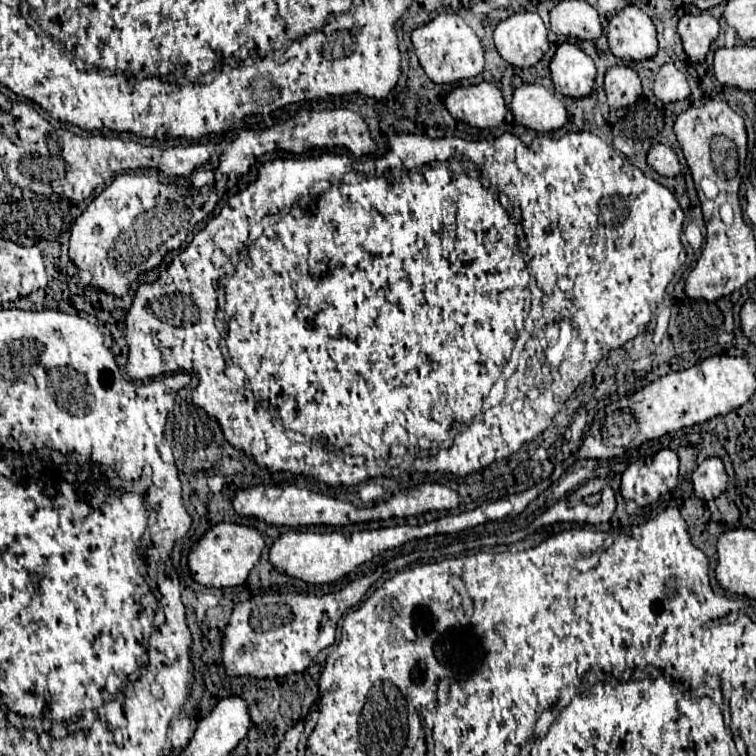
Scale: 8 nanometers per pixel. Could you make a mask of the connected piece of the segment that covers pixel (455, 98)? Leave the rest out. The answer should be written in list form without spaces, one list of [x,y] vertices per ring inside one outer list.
[[[487,81],[455,87],[443,103],[455,119],[461,119],[477,129],[491,129],[501,125],[507,113],[501,91]]]

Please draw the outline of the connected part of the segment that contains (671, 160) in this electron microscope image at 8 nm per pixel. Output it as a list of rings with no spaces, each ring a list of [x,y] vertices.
[[[661,143],[649,147],[647,163],[649,163],[649,167],[653,167],[663,177],[675,177],[681,171],[677,153],[671,147],[661,145]]]

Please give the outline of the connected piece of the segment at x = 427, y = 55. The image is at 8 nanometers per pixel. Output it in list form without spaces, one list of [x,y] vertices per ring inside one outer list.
[[[451,13],[437,15],[433,21],[425,23],[423,27],[413,29],[411,43],[415,55],[419,57],[421,67],[425,69],[427,77],[433,83],[455,83],[461,79],[475,77],[483,71],[485,65],[483,45],[479,37],[473,33],[473,29],[459,15],[451,15]]]

